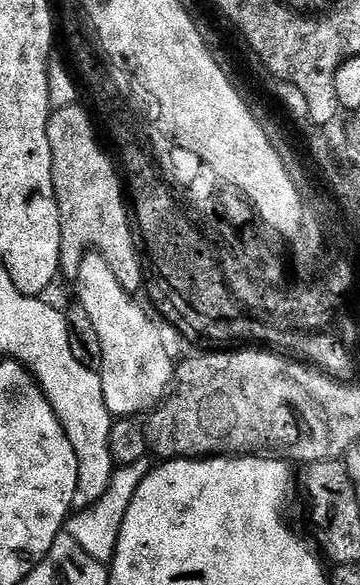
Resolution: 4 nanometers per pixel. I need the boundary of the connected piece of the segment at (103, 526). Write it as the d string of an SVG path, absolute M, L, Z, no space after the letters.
M145 461L117 467L102 497L93 505L79 509L71 515L61 533L57 535L55 543L59 545L58 554L61 554L59 557L86 568L95 563L103 564L103 566L109 565L114 558L114 548L118 544L119 530L123 524L124 515L127 514L128 506L131 505L140 482L144 480L148 472L149 467Z

